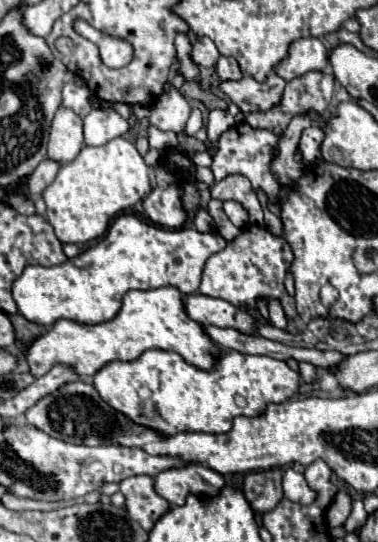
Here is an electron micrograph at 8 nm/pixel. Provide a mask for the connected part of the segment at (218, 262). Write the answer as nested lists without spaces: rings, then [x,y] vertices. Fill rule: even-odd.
[[[248,224],[242,228],[242,234],[226,244],[226,248],[218,254],[212,254],[206,260],[202,270],[202,282],[198,292],[212,298],[222,298],[242,308],[256,308],[256,298],[264,296],[266,300],[278,298],[284,306],[288,318],[296,316],[296,302],[288,296],[284,288],[284,276],[292,264],[292,250],[284,238],[272,236],[268,230],[256,224]]]

